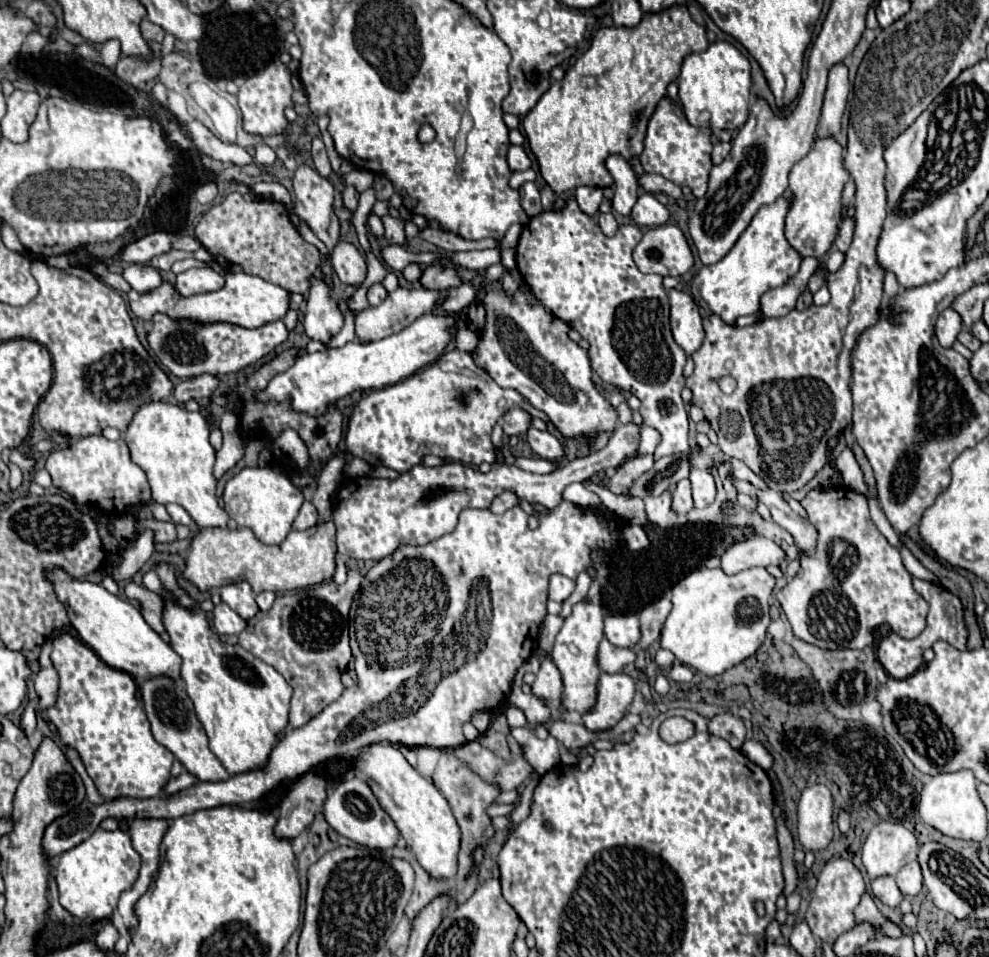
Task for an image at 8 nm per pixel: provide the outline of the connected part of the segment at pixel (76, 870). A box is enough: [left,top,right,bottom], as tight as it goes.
[58,829,140,919]

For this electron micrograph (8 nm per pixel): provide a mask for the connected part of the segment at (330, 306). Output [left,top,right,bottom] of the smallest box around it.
[304,279,344,343]

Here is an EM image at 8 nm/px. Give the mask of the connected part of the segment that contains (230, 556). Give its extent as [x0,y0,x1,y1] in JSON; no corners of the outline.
[182,521,336,593]

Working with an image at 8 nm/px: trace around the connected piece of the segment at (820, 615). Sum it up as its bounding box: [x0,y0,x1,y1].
[776,487,928,649]

